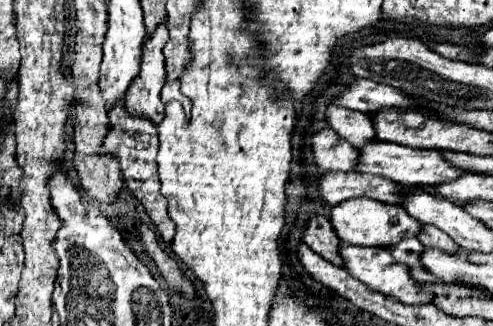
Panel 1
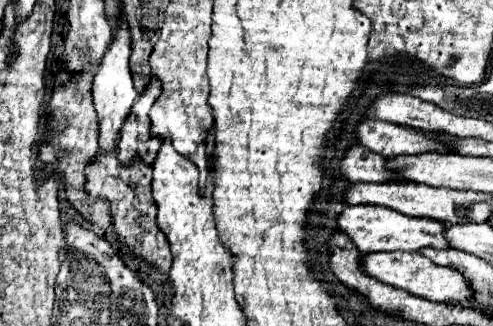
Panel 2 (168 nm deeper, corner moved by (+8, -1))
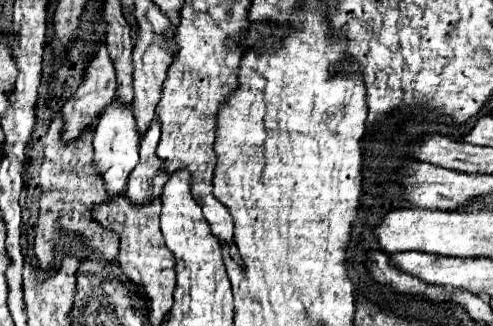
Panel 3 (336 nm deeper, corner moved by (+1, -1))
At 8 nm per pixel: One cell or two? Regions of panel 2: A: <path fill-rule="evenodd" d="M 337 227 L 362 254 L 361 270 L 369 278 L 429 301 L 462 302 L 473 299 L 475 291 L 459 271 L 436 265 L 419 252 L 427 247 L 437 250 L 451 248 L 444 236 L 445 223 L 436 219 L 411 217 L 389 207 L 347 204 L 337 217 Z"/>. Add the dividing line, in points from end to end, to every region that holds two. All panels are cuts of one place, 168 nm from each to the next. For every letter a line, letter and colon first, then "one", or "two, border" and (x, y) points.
A: two, border (418, 252), (416, 250), (396, 249), (362, 255)

